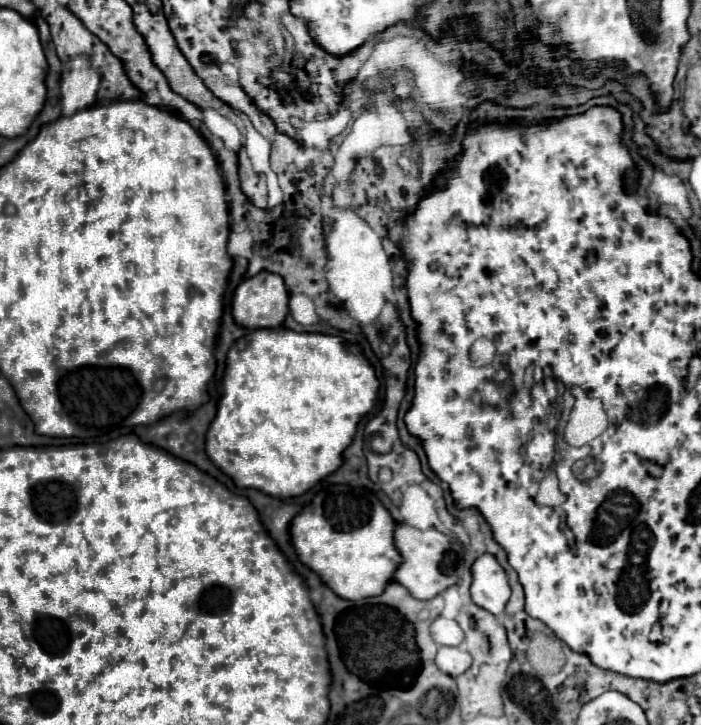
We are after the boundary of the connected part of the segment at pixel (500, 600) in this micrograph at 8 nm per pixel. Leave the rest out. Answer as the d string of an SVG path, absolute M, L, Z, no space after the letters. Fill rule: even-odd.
M482 554L472 564L472 586L470 596L474 604L498 616L510 598L508 576L492 554Z

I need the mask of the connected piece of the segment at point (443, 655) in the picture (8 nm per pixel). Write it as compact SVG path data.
M440 646L438 654L436 654L436 664L442 672L450 674L450 676L458 676L462 672L466 672L472 664L472 658L466 650L462 648L450 648L450 646Z

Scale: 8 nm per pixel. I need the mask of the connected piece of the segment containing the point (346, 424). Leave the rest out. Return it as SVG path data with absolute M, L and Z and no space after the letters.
M274 328L274 330L252 330L236 344L230 348L226 356L226 368L224 368L224 378L222 378L222 398L218 402L216 416L206 432L206 454L210 460L224 472L228 474L236 486L240 488L256 488L264 494L276 496L276 498L292 498L300 496L306 490L310 490L318 480L326 478L332 474L340 464L342 464L342 450L352 442L352 436L356 432L356 424L360 418L372 410L376 396L378 396L378 378L374 374L374 368L366 362L362 356L360 348L356 346L346 346L338 336L324 336L324 334L306 334L306 332L292 332L288 328Z

